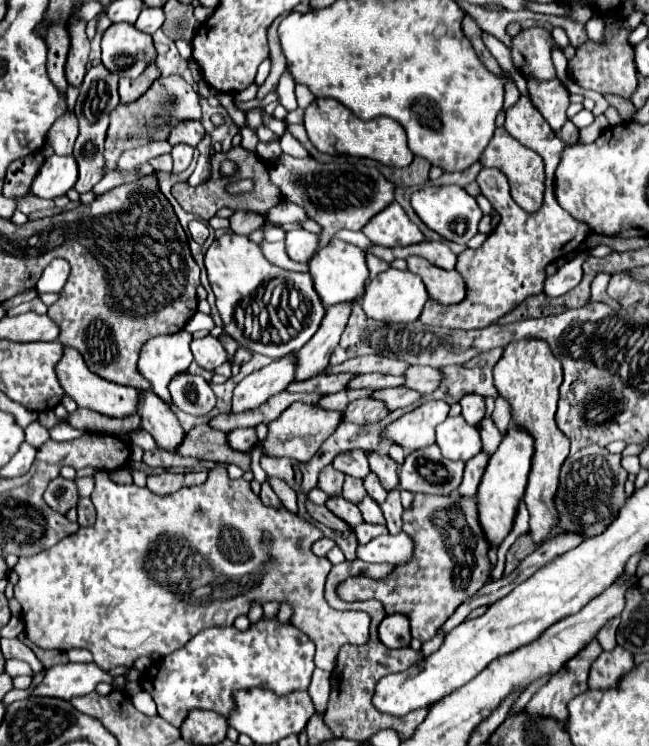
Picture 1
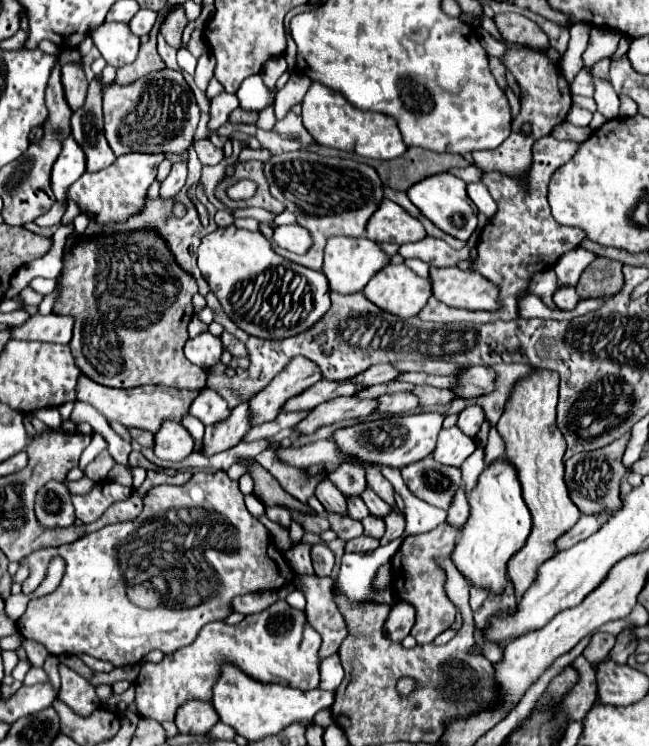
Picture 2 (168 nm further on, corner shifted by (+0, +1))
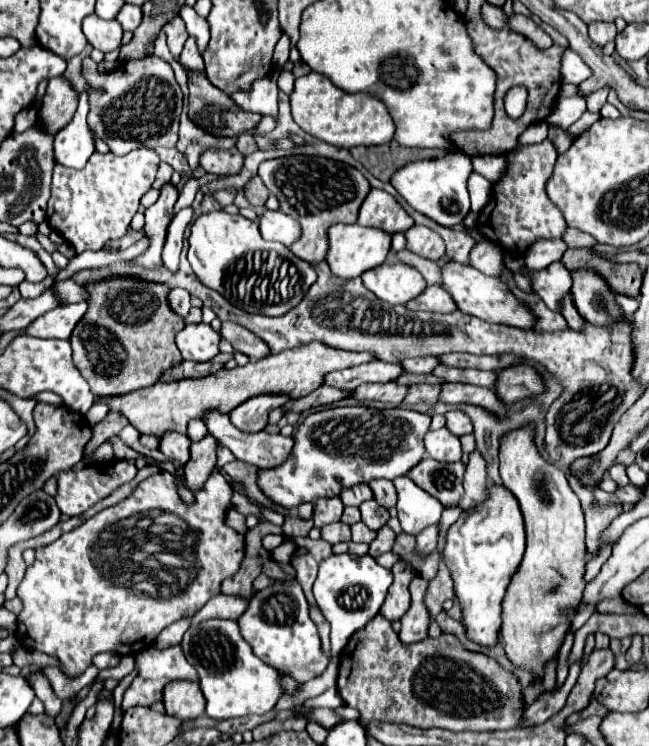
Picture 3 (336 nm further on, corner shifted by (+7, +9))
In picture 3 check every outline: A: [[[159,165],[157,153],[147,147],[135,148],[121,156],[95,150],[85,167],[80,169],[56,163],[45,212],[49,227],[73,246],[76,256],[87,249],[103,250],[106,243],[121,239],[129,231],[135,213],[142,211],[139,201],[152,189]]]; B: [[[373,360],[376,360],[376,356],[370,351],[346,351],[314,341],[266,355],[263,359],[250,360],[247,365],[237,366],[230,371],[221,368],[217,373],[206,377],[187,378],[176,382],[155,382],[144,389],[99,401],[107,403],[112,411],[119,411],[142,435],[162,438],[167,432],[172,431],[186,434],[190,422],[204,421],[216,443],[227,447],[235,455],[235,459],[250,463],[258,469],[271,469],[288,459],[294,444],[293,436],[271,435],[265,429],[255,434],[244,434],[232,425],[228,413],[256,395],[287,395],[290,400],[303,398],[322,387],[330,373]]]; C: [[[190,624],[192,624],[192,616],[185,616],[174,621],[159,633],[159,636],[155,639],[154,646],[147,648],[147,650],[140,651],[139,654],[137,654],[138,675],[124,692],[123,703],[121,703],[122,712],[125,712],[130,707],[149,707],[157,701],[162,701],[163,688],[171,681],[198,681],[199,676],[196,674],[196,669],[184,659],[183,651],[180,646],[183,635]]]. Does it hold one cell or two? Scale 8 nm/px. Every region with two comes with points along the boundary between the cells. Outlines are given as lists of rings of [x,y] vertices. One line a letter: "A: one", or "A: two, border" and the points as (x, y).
A: one
B: two, border (227, 414), (210, 412), (205, 416), (204, 420)
C: two, border (179, 645), (175, 644), (161, 649), (154, 646)

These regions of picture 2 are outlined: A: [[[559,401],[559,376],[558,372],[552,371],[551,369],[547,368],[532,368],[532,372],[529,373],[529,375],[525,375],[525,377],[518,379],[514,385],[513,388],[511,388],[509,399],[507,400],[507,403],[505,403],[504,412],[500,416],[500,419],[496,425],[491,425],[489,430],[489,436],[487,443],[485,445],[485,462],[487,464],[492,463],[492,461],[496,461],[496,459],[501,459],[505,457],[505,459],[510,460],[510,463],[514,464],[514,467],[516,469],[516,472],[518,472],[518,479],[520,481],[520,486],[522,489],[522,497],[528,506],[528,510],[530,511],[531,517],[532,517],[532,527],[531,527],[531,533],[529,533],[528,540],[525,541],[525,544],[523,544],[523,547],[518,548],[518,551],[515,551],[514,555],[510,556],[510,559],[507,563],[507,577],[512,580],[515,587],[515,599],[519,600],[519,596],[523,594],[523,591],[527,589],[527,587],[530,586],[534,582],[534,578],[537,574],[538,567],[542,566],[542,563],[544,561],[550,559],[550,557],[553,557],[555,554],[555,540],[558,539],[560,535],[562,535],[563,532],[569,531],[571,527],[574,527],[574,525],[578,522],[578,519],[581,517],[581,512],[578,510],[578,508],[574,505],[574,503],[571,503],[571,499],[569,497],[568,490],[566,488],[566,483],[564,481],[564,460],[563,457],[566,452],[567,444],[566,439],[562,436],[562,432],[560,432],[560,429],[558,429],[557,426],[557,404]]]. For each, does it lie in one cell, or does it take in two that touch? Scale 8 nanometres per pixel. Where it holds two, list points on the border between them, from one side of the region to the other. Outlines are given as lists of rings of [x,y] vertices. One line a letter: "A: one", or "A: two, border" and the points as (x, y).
A: two, border (496, 425), (505, 445), (504, 456)

